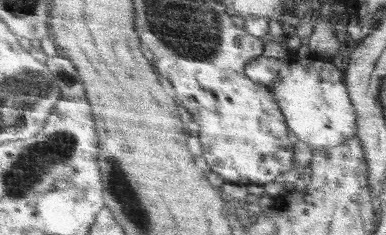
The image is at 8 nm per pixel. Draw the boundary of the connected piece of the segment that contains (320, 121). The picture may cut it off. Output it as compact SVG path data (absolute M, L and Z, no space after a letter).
M263 54L261 58L248 64L246 74L253 80L267 85L273 93L277 94L277 100L281 100L281 106L285 108L285 114L289 116L289 126L297 132L299 140L309 142L313 148L333 148L348 142L351 137L358 134L357 109L349 94L346 85L346 74L338 61L328 59L314 60L311 66L305 66L305 70L299 70L299 64L291 62L291 72L285 82L281 82L281 70L287 73L288 60L267 58Z

